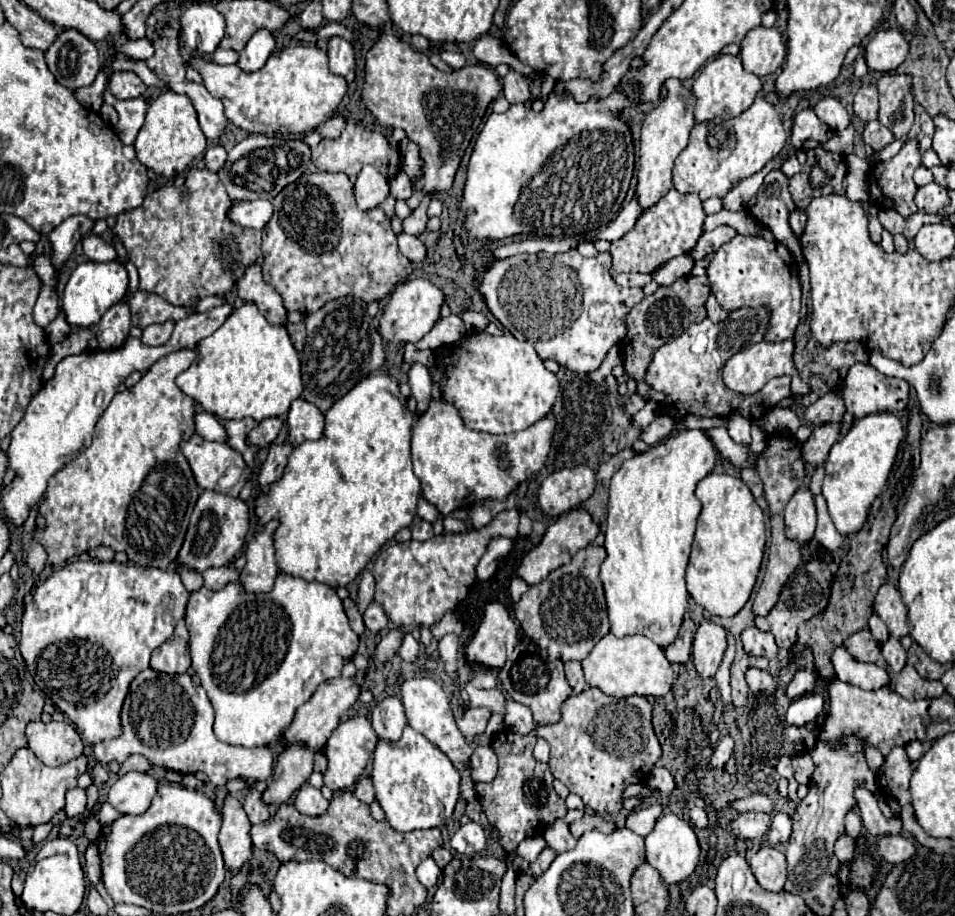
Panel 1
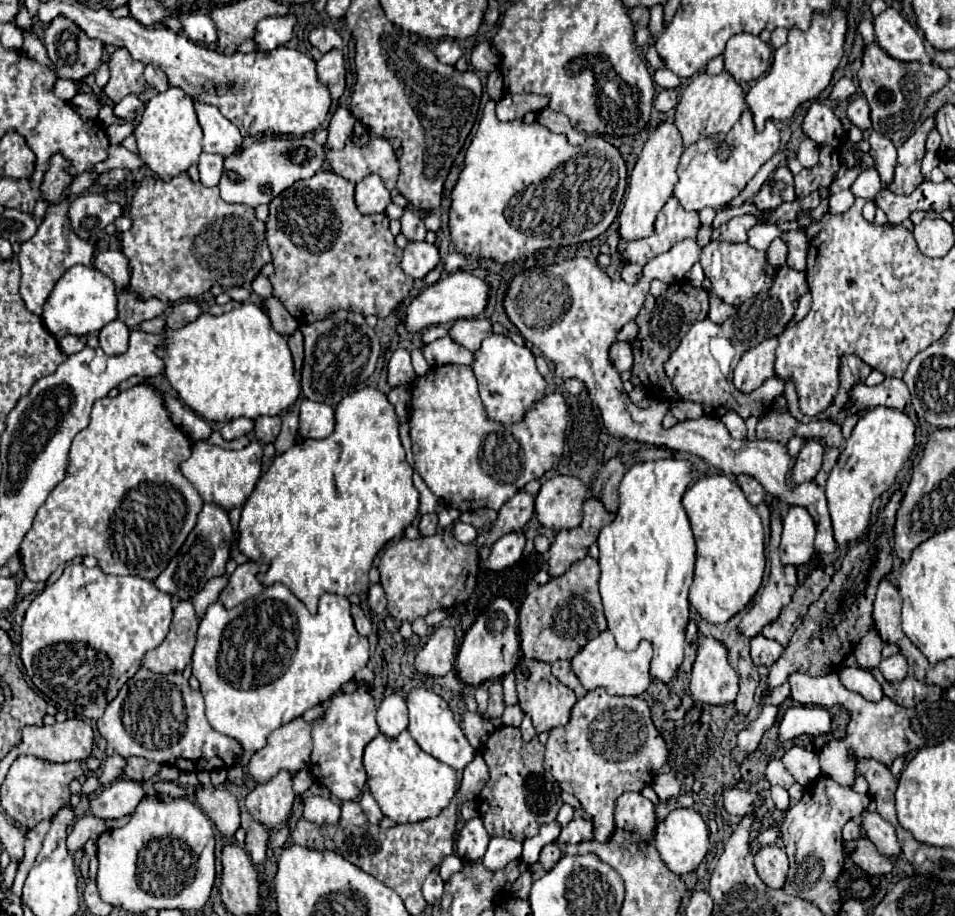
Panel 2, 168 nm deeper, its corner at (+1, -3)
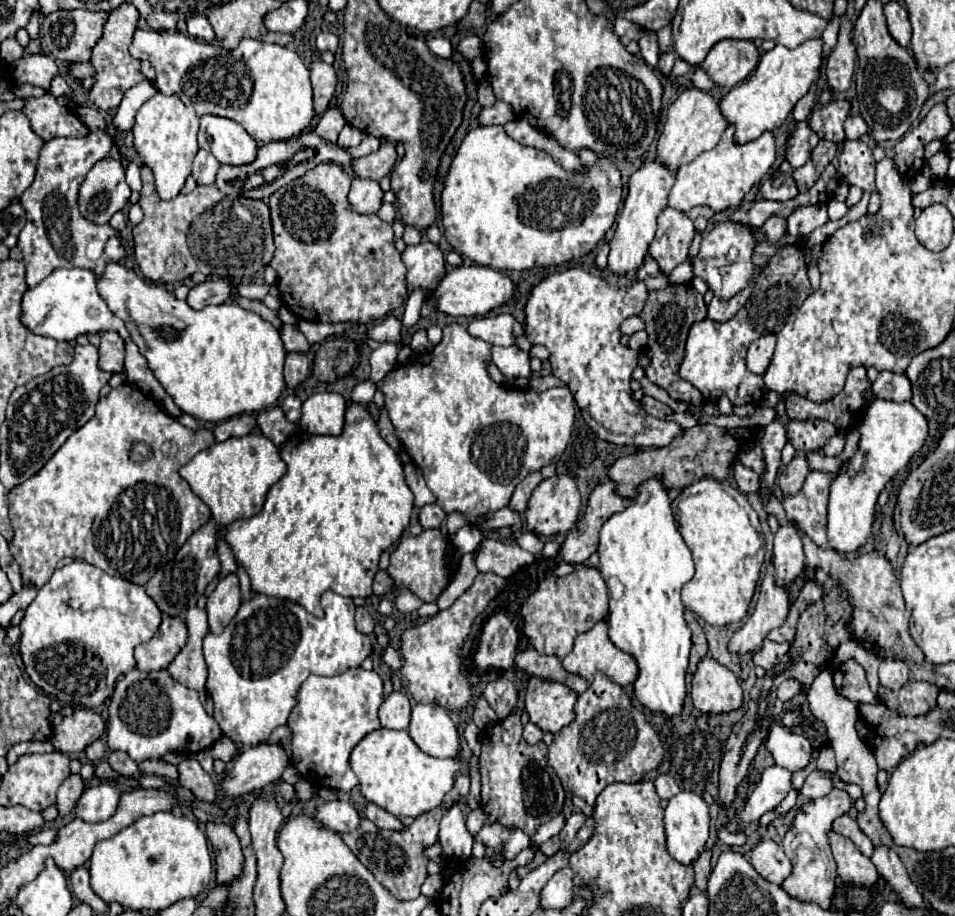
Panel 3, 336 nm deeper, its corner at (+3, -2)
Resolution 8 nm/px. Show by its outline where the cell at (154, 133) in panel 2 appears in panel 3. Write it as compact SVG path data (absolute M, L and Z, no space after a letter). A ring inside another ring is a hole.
M156 93L150 97L138 111L136 123L132 127L134 133L134 147L144 165L148 165L156 179L156 191L162 199L172 199L184 187L186 177L190 175L190 167L194 155L198 153L196 133L198 133L200 117L192 107L186 107L178 95L164 95Z

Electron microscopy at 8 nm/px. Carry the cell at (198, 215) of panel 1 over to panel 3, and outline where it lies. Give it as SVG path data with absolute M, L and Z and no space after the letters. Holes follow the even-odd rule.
M142 167L142 191L138 205L144 211L144 219L134 225L134 243L136 243L136 263L140 273L152 281L152 283L178 283L186 277L190 277L194 271L208 269L208 275L220 275L220 277L232 277L238 275L238 279L250 279L256 271L266 267L274 253L274 241L272 241L272 223L270 223L270 209L264 201L248 199L248 197L230 197L222 195L216 185L198 185L188 195L176 195L170 201L164 201L158 197L154 187L154 177L150 167ZM178 259L180 269L170 269L168 261Z

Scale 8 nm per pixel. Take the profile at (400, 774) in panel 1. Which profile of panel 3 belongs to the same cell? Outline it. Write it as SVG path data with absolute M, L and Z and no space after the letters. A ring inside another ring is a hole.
M376 729L368 733L350 753L350 767L360 781L360 793L366 801L386 809L396 817L418 817L438 807L454 785L454 775L462 763L458 759L436 759L420 751L408 731Z

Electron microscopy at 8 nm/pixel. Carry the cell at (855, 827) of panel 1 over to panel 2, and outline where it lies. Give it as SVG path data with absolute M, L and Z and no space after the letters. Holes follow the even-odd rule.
M848 820L846 826L844 826L844 830L842 830L842 836L844 836L846 842L850 842L850 840L858 840L858 838L862 836L860 824L858 824L856 820Z

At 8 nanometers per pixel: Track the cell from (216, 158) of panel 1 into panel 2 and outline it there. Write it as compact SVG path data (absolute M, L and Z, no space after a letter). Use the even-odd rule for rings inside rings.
M208 152L200 154L198 170L200 170L200 182L204 186L218 184L220 176L222 176L222 162L224 162L224 158L220 154L208 154Z

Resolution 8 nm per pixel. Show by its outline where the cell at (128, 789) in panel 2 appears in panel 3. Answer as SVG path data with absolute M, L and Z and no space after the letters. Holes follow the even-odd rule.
M100 783L96 787L88 787L78 799L78 807L74 809L76 817L86 823L98 823L110 819L118 807L120 793L110 783Z

